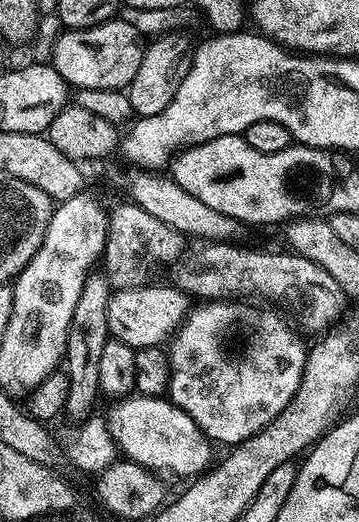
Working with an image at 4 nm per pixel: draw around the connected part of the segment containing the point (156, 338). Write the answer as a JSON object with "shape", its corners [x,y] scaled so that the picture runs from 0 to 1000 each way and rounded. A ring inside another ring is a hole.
{"shape":[[[418,540],[390,552],[331,552],[304,569],[298,625],[312,649],[343,655],[376,670],[457,661],[504,626],[515,600],[532,588],[529,569],[468,542]]]}

